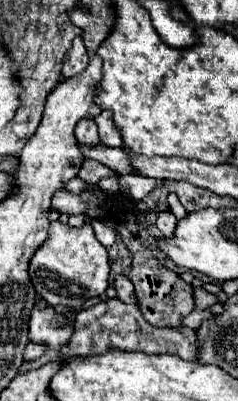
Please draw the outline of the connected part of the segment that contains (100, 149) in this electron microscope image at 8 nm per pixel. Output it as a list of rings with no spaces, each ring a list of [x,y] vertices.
[[[79,145],[79,149],[87,159],[97,159],[99,163],[115,169],[119,175],[135,173],[135,171],[131,171],[131,155],[125,149],[111,149],[111,147],[103,147],[103,145],[97,145],[97,147],[81,147]]]

